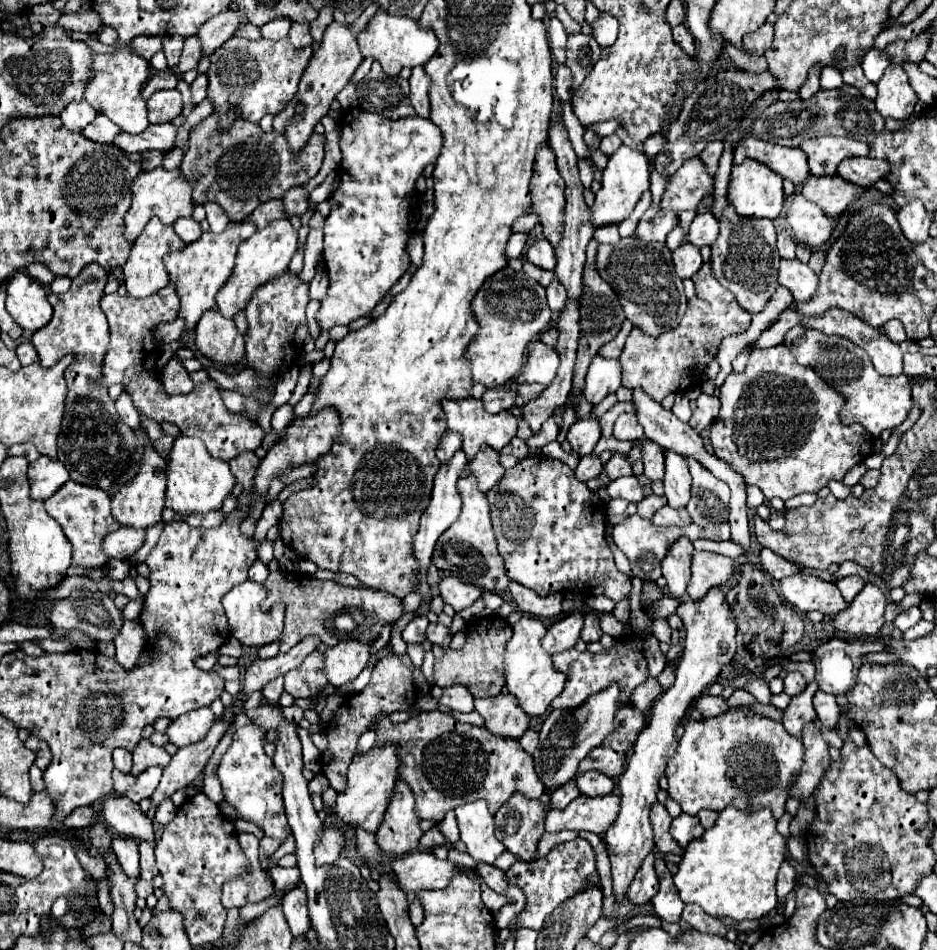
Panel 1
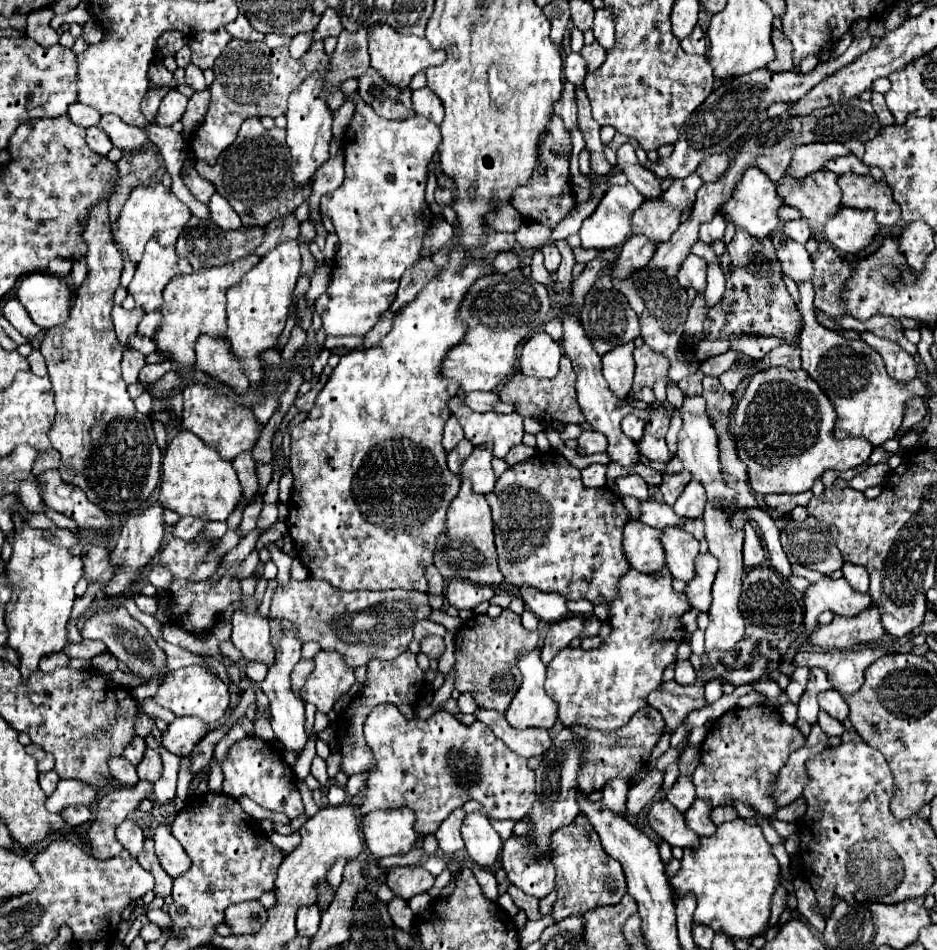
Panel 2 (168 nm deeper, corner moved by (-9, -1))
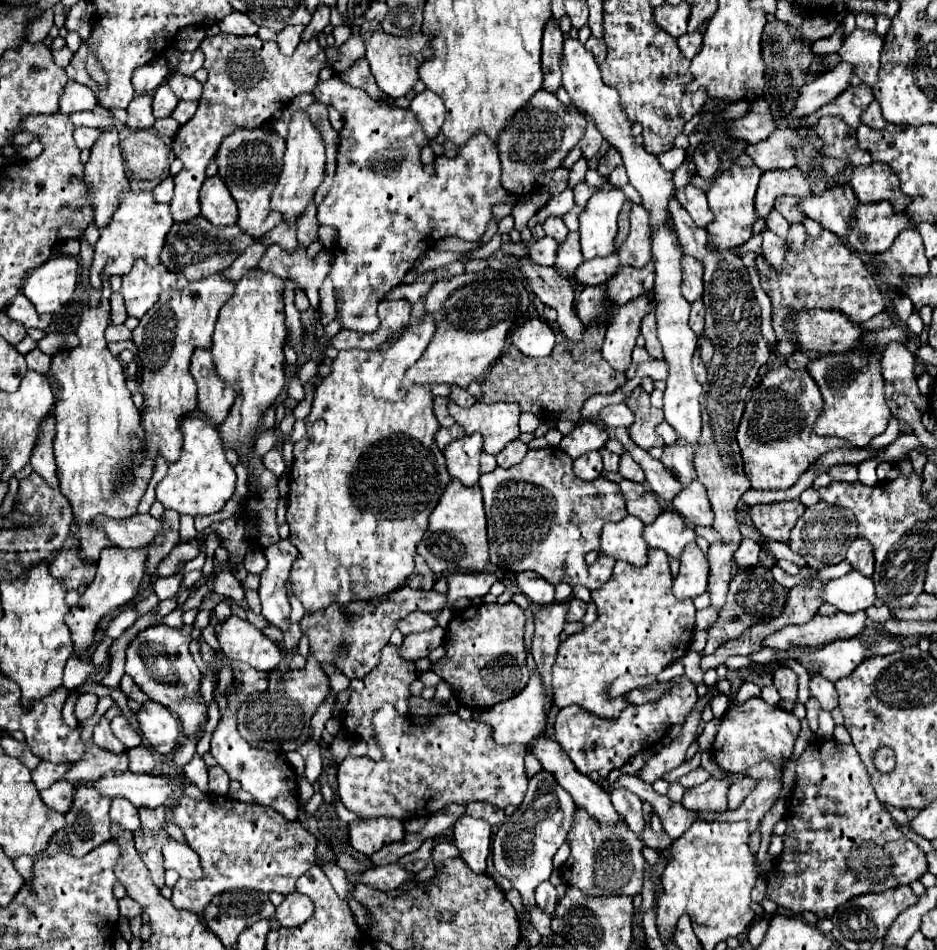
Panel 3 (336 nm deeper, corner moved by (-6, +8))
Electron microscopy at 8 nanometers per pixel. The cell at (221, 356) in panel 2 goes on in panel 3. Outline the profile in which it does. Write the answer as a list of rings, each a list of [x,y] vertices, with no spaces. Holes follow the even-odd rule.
[[[206,349],[194,351],[192,363],[190,363],[190,375],[196,379],[198,385],[198,409],[214,421],[214,425],[220,425],[232,403],[234,393],[232,387],[228,387],[214,371],[212,367],[212,355]]]

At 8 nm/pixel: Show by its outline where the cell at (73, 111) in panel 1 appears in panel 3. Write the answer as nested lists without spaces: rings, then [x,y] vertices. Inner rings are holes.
[[[68,81],[64,87],[64,93],[60,97],[60,111],[62,113],[74,113],[74,111],[88,111],[96,103],[94,93],[76,81]]]

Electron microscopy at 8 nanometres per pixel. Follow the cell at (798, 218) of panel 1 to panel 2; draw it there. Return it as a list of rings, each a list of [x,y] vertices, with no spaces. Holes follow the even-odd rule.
[[[839,208],[833,216],[827,218],[825,222],[825,240],[835,246],[837,250],[845,252],[845,254],[855,254],[859,250],[863,250],[865,246],[871,244],[873,234],[879,230],[879,226],[875,224],[871,212],[865,210],[855,210],[855,208]]]

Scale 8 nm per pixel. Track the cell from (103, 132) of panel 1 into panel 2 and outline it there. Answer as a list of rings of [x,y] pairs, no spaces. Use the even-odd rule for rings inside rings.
[[[99,126],[87,128],[87,144],[89,144],[91,150],[95,150],[95,152],[99,152],[99,154],[103,154],[103,156],[113,148],[109,136],[107,136]]]

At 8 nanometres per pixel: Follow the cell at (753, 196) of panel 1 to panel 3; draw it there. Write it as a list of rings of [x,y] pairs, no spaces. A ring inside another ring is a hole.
[[[732,165],[720,177],[716,177],[714,183],[710,185],[710,189],[706,191],[708,207],[714,213],[714,221],[708,223],[708,227],[706,227],[706,231],[708,231],[708,249],[710,251],[734,249],[734,247],[746,243],[752,237],[752,225],[756,221],[754,195],[756,195],[760,175],[762,175],[762,171],[756,165],[748,165],[748,167]],[[732,195],[734,195],[734,201],[732,201]]]

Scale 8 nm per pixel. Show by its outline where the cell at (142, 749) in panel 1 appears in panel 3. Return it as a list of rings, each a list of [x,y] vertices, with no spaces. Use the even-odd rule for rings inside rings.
[[[134,747],[128,751],[130,757],[130,771],[132,773],[150,773],[154,769],[154,755],[146,747]]]

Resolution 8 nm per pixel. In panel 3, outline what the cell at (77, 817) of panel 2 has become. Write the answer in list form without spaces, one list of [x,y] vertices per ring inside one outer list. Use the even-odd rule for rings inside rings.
[[[60,779],[54,785],[50,785],[48,789],[42,789],[40,791],[42,801],[48,807],[60,811],[60,813],[68,811],[68,807],[72,805],[72,795],[74,795],[74,787],[68,781],[64,781],[64,779]]]

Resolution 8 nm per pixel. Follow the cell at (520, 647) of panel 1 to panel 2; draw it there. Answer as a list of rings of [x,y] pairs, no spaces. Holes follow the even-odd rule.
[[[533,648],[517,656],[517,668],[521,670],[523,682],[511,700],[505,716],[515,728],[545,728],[549,730],[557,720],[557,704],[543,690],[545,664],[539,648]]]

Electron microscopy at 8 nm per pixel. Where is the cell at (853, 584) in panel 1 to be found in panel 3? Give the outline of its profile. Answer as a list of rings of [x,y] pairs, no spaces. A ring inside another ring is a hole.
[[[854,539],[848,553],[846,553],[846,561],[850,561],[850,565],[858,571],[862,571],[862,575],[872,575],[874,573],[874,551],[872,545],[866,539]]]

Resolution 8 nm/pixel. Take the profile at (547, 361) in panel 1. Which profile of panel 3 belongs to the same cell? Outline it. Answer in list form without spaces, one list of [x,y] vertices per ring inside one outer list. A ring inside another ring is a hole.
[[[534,317],[512,331],[512,345],[528,357],[548,357],[556,345],[556,335],[546,321]]]

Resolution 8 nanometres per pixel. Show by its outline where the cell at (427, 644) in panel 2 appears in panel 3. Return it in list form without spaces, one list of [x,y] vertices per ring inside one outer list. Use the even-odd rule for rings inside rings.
[[[434,627],[432,631],[424,633],[412,633],[406,635],[400,645],[400,657],[404,661],[416,661],[422,657],[428,657],[428,653],[444,643],[444,629]]]

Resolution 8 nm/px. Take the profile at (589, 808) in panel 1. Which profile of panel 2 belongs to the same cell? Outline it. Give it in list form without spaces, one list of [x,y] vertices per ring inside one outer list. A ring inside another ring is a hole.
[[[651,770],[645,776],[645,780],[631,784],[629,794],[627,794],[627,810],[625,810],[625,814],[629,818],[637,816],[655,798],[657,788],[661,784],[663,784],[663,772],[659,772],[659,770]]]

